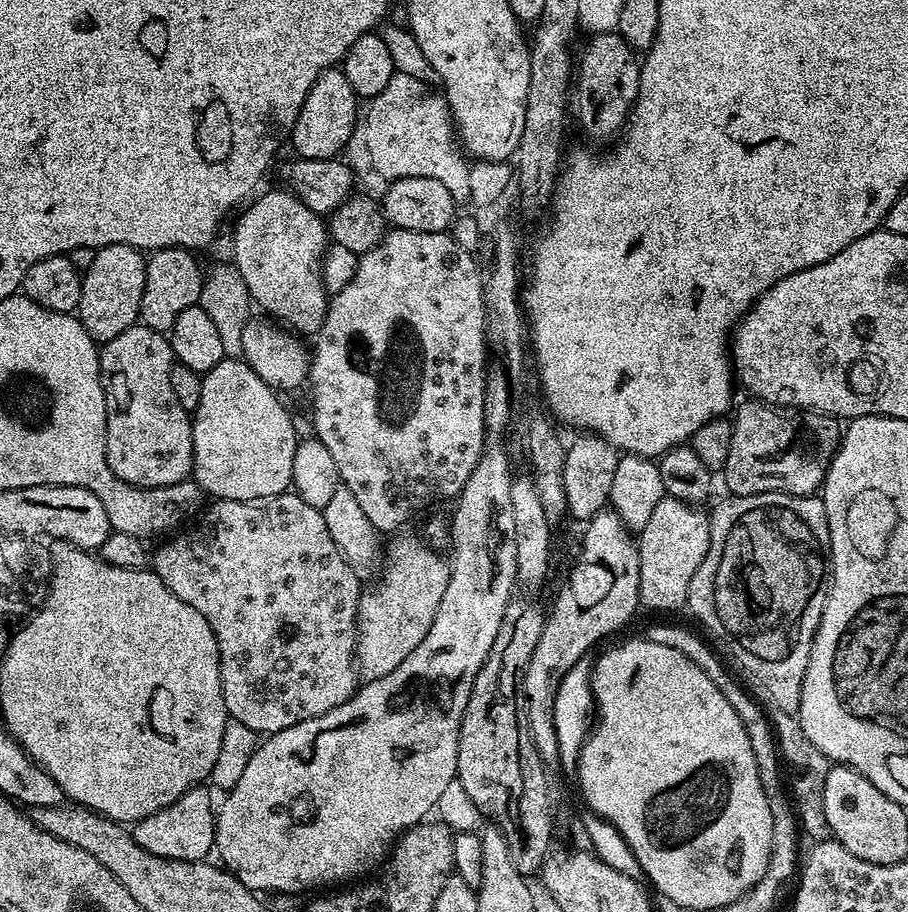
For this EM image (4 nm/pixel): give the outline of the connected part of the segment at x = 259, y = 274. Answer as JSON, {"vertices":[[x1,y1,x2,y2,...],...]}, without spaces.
{"vertices":[[283,187,262,192,236,220,231,259,242,274,251,303,264,311,261,313,287,326,293,333,315,334,326,318,330,299,322,275,324,254,330,247,325,217,310,210,310,206]]}

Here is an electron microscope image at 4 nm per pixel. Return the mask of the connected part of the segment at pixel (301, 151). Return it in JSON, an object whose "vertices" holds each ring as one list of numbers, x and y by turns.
{"vertices":[[339,67,325,70,318,82,310,86,310,94,306,94,306,102,302,102,298,122,294,122,290,144,296,147,295,155,323,160,339,157,340,151,351,142,352,135,358,132,356,103,358,97,350,82,346,82,346,74]]}

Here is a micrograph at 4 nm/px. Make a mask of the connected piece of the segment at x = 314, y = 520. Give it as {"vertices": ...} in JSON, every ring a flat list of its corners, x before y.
{"vertices":[[292,490,277,496,268,496,263,502,213,499,187,527,177,531,161,544,164,545,157,552,155,549,151,553,151,571,155,572,158,578,162,578,165,586,174,594,178,594,178,598,182,598,186,606,194,606,194,610,198,610,198,614,202,614,202,618,210,622,210,630,214,630,214,638,218,642,222,698,226,702,226,710,231,719,242,722,257,734,271,734,278,730,286,730,286,726,298,726,298,722,318,718,326,714,326,710,334,710,334,706,342,706,342,702,349,700,356,692,358,687,356,646,362,587,360,588,360,580,356,577,357,569,348,563,338,545,335,544,334,538,330,536,330,530,326,530,326,518,321,509,310,506]]}

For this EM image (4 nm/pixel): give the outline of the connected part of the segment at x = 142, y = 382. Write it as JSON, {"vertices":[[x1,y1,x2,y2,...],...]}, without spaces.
{"vertices":[[137,322,132,327,122,330,122,334,118,334,118,338,103,345,99,349,99,353,100,381,106,398,106,462,110,462,110,470,114,470,114,474,118,478,139,488,170,488,178,482,189,479,192,476,192,417,178,403,178,397,174,394,174,390,170,390,170,370,174,363,174,357,169,337,165,333,156,332,153,328,147,328,144,324]]}

